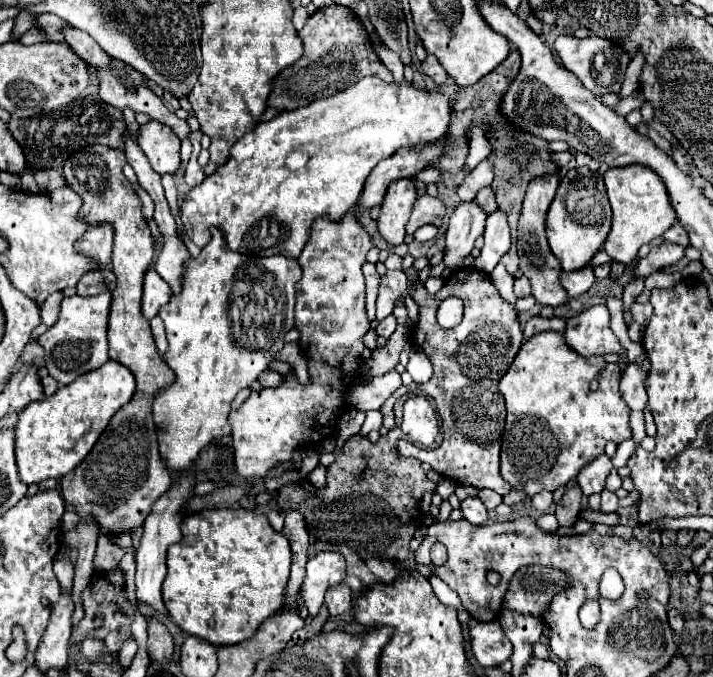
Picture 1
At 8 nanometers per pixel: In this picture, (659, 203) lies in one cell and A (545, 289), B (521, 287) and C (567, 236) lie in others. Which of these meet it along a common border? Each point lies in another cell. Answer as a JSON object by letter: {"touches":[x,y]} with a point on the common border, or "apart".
{"A":"apart","B":"apart","C":{"touches":[610,207]}}

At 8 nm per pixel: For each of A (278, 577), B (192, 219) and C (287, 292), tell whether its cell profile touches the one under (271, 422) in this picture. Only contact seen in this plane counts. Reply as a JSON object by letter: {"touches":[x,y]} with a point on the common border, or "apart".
{"A":"apart","B":{"touches":[313,225]},"C":{"touches":[296,290]}}

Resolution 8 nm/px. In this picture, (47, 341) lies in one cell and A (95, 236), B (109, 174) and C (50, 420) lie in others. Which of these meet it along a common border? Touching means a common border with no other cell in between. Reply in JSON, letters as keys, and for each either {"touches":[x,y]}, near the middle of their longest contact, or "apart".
{"A":"apart","B":{"touches":[108,325]},"C":{"touches":[85,373]}}

